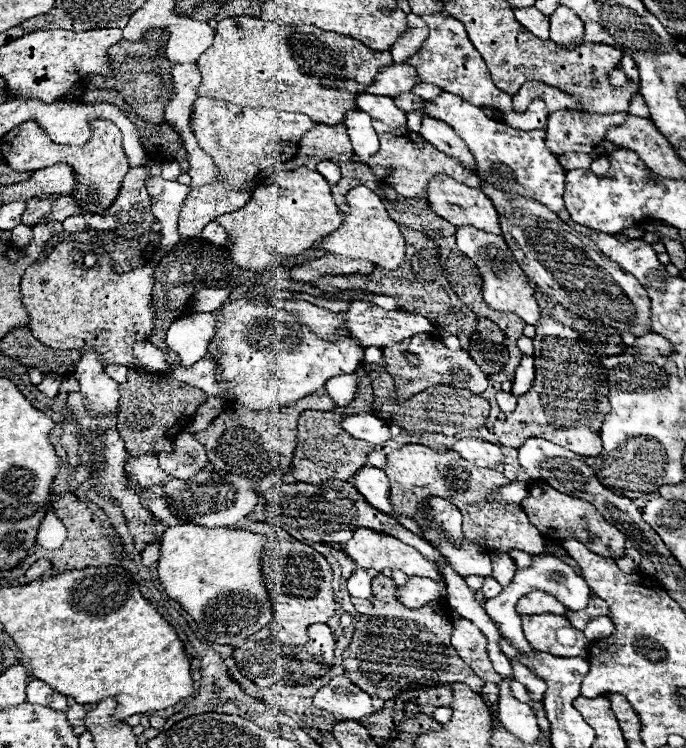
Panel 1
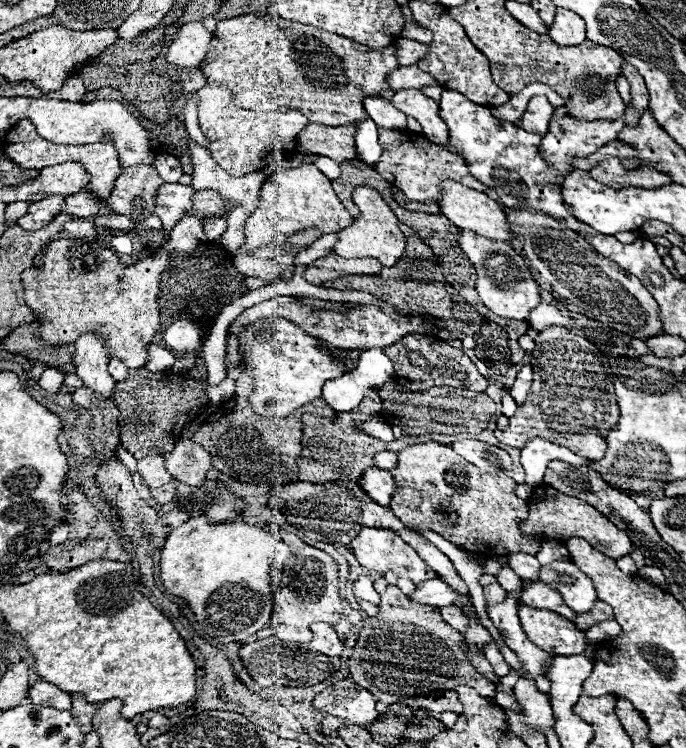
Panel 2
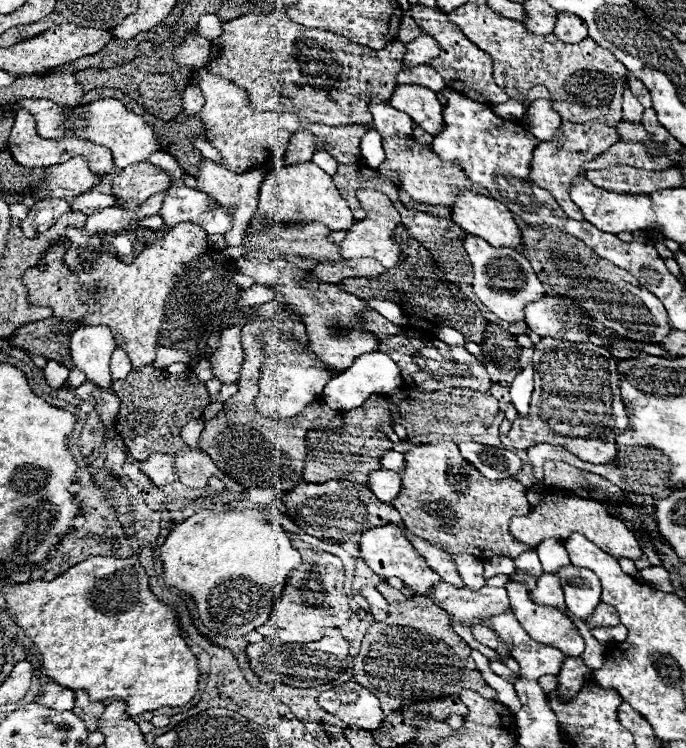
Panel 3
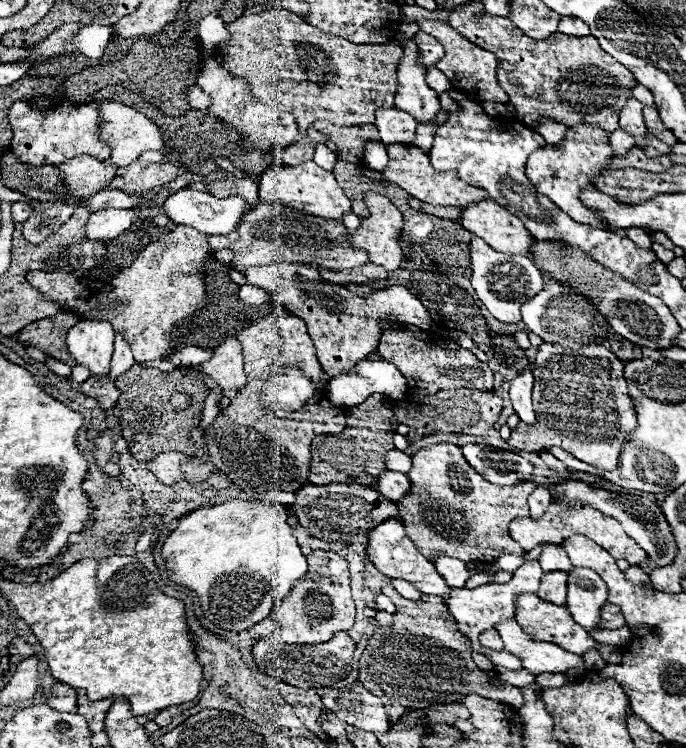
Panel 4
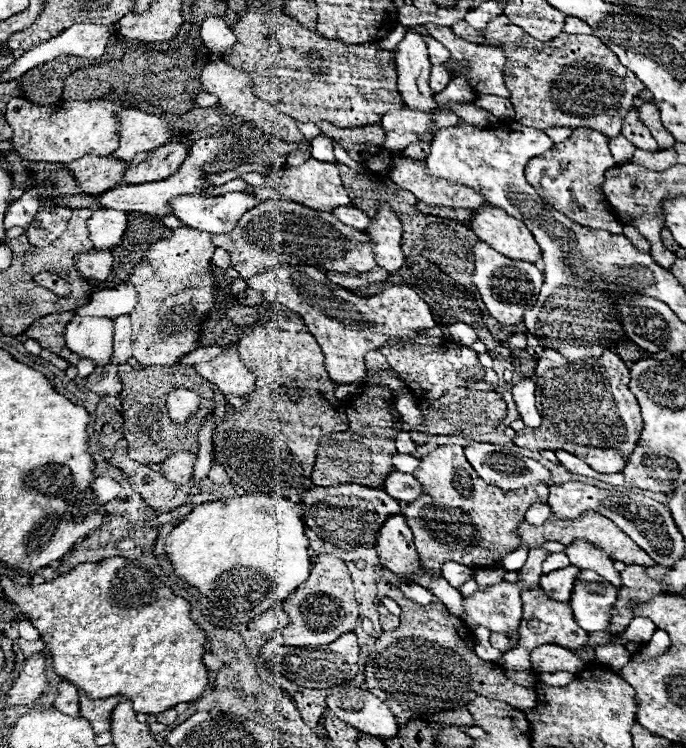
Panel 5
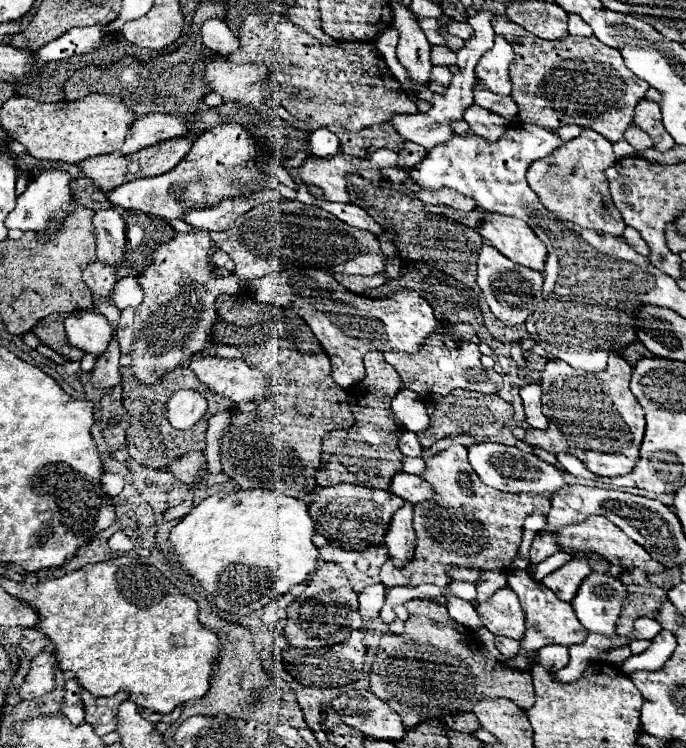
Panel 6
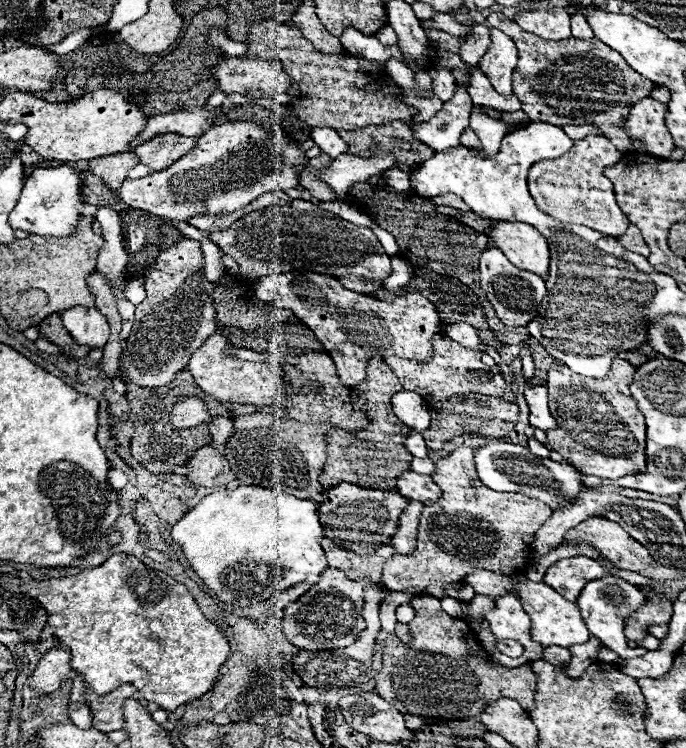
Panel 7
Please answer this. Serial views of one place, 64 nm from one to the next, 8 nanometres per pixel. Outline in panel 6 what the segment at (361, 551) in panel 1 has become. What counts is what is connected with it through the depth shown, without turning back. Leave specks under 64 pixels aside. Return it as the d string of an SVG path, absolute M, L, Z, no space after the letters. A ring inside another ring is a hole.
M404 504L394 512L390 528L384 536L384 548L388 550L388 560L394 566L404 566L414 558L414 530L412 530L412 504ZM442 594L442 596L446 598L448 612L450 612L450 616L452 616L456 622L460 622L460 624L464 624L464 626L468 626L468 628L474 628L474 630L482 626L480 618L478 618L478 614L474 612L474 608L472 608L470 602L464 602L462 598L458 598L458 596L454 596L454 594Z

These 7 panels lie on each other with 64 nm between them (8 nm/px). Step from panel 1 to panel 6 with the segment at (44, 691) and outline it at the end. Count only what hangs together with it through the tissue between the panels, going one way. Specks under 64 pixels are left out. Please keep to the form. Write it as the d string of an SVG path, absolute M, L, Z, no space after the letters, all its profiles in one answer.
M68 680L64 684L64 702L62 702L62 714L72 724L84 722L84 706L80 700L80 684L76 680Z

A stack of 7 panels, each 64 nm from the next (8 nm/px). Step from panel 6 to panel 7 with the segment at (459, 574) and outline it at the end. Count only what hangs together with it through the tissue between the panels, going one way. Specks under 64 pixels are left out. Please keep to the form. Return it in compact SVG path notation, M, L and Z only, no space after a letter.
M476 570L464 578L466 584L470 584L478 594L488 594L492 598L498 598L504 592L516 594L516 582L512 576L488 572L488 570Z

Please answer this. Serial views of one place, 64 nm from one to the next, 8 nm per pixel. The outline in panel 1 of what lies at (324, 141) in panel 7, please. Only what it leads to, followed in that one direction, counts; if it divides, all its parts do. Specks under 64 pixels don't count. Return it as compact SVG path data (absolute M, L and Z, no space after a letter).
M322 160L322 162L316 166L316 170L318 170L330 184L340 182L340 168L338 168L336 164L332 164L332 162L328 162L328 160Z

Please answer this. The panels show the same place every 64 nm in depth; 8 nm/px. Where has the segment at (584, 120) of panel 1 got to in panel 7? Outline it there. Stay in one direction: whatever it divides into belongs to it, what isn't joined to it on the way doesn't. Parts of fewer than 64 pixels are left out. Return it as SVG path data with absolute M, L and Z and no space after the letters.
M586 136L584 140L576 140L574 146L554 158L554 160L540 160L532 164L528 172L528 188L534 196L540 210L554 216L560 222L582 224L592 230L610 236L622 236L630 222L616 206L612 182L602 174L604 168L614 166L622 154L612 146L612 142L604 136Z

